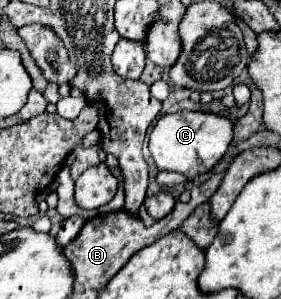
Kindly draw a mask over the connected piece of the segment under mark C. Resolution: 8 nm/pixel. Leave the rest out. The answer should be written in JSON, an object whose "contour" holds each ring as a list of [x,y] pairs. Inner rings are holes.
{"contour":[[[178,111],[162,115],[150,131],[150,153],[158,169],[178,171],[190,181],[210,171],[226,153],[234,137],[234,123],[226,117],[202,111]]]}

